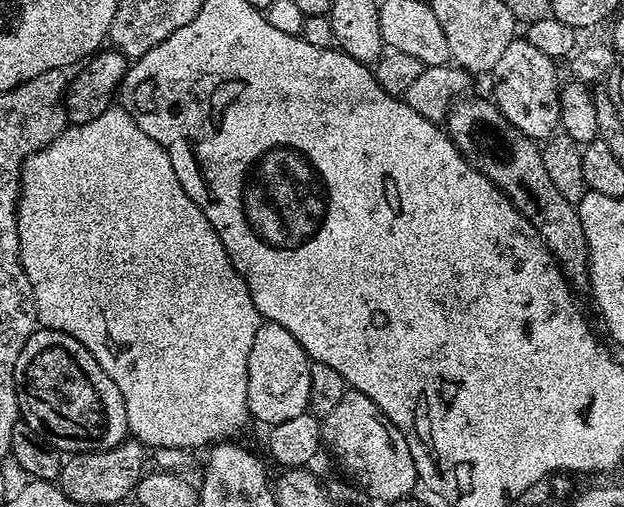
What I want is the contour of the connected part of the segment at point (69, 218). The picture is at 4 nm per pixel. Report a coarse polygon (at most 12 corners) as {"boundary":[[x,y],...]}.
{"boundary":[[121,106],[26,158],[39,325],[150,450],[248,421],[260,323]]}

